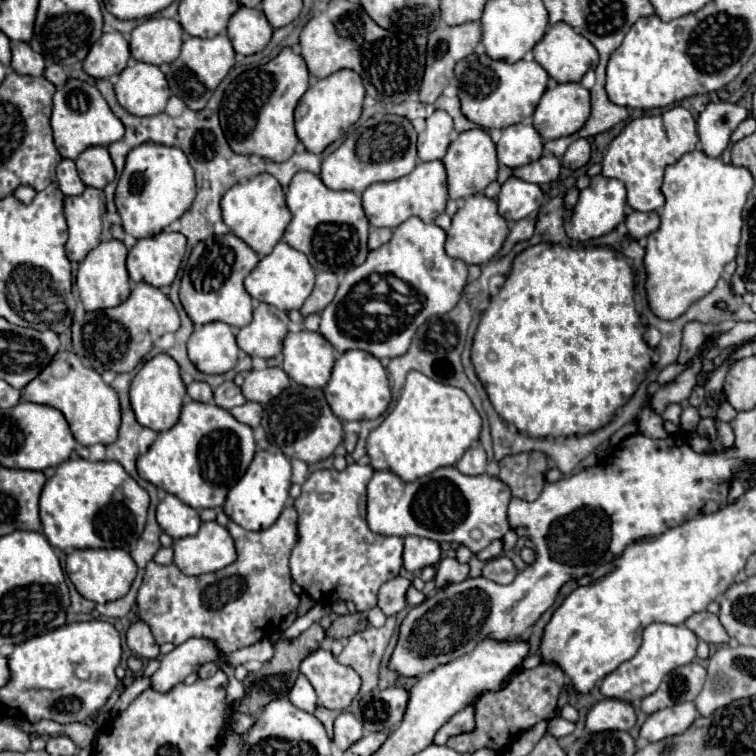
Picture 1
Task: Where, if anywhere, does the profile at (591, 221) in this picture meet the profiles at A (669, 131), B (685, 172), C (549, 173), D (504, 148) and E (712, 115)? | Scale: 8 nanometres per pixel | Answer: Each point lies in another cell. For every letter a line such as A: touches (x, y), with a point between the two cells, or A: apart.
A: touches (622, 183)
B: apart
C: apart
D: apart
E: apart

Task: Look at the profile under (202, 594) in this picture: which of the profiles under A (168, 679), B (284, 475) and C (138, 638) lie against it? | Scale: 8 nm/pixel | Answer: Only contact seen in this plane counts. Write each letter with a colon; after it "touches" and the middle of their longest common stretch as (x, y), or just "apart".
A: touches (203, 638)
B: touches (260, 528)
C: touches (150, 630)

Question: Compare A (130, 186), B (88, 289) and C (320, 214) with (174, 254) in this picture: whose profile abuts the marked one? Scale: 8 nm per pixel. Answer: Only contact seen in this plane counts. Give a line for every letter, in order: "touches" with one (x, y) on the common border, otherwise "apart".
A: touches (153, 235)
B: touches (126, 269)
C: apart

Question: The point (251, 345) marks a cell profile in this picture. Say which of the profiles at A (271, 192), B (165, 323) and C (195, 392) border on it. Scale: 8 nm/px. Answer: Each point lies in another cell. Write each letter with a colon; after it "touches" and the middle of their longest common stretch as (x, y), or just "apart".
A: apart
B: apart
C: apart

